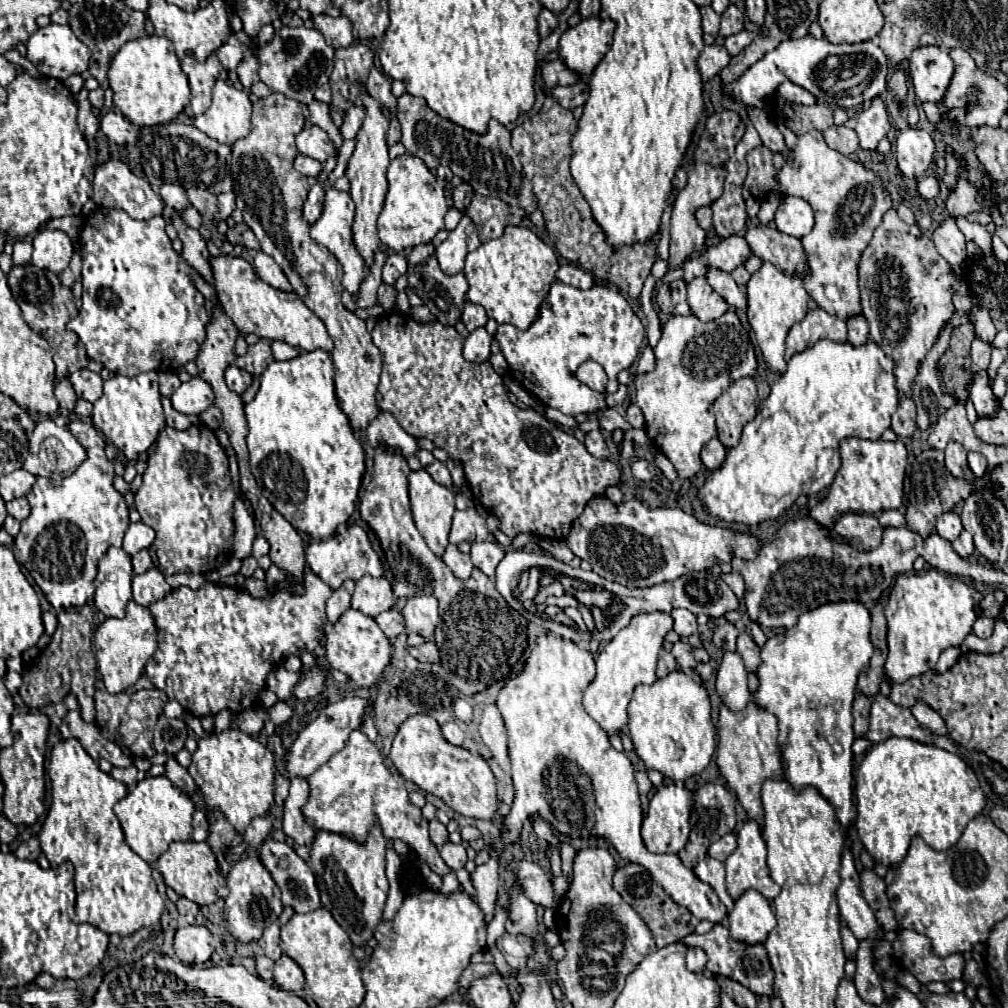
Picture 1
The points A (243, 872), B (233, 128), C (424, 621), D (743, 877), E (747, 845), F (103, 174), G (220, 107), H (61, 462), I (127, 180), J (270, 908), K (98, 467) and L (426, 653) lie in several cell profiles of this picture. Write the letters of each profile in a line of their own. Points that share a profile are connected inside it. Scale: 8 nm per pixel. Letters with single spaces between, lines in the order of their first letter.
A J
B G
C
D E
F I
H
K
L

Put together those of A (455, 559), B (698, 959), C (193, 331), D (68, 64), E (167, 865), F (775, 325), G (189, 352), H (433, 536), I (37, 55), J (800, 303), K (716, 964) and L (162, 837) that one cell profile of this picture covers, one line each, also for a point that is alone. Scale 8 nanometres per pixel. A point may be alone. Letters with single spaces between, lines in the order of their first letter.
A
B
C G
D I
E
F J
H
K
L

